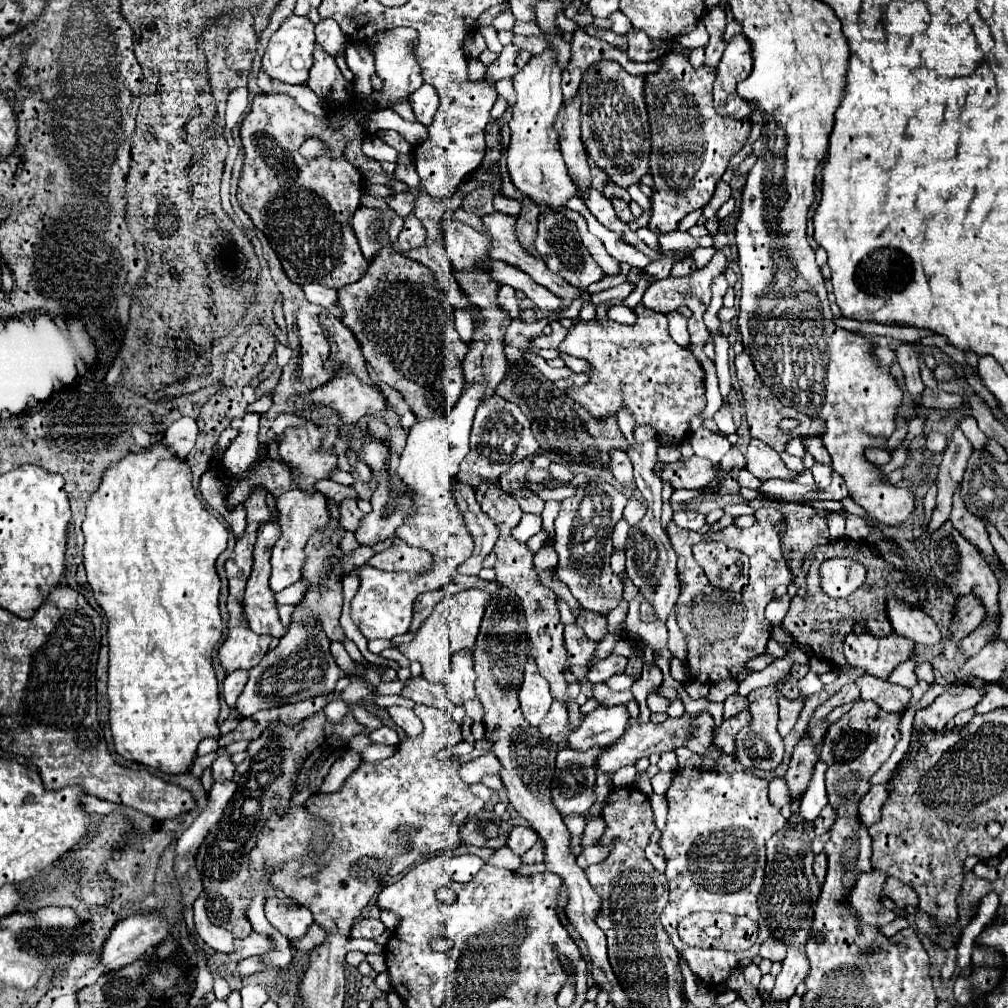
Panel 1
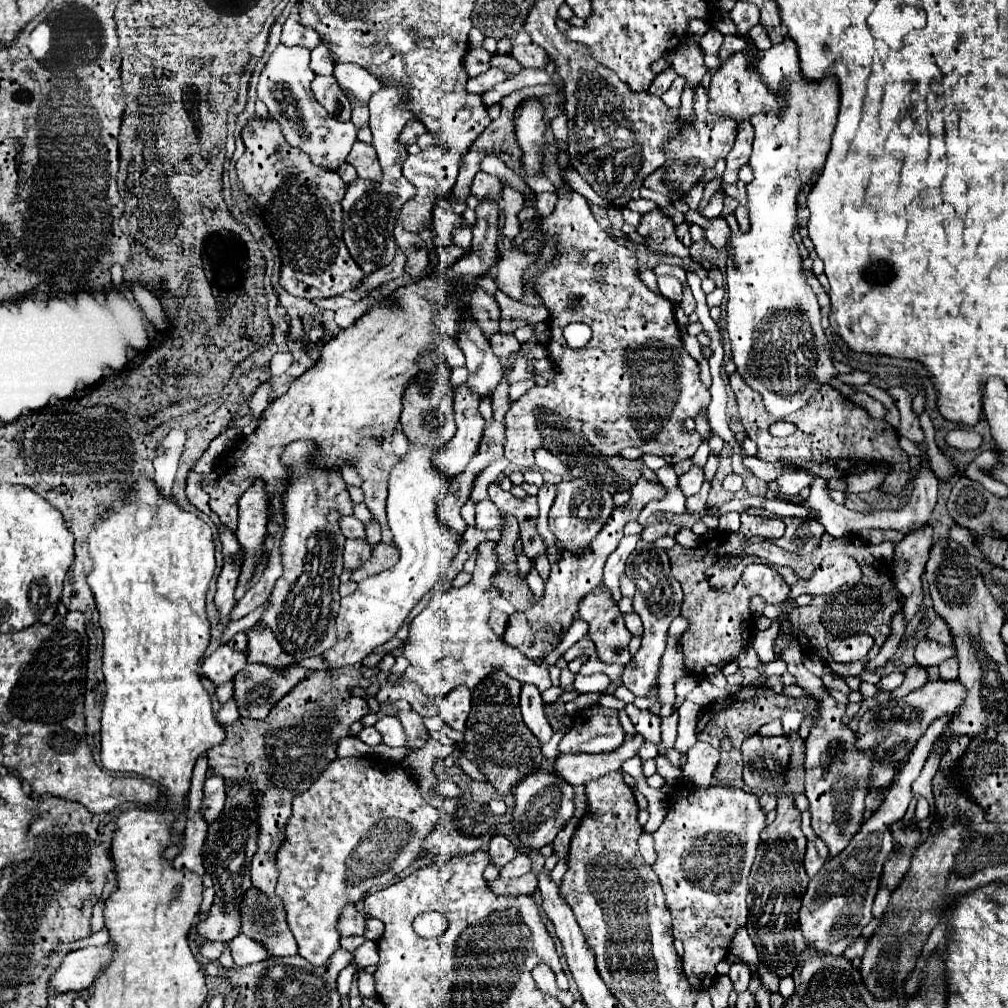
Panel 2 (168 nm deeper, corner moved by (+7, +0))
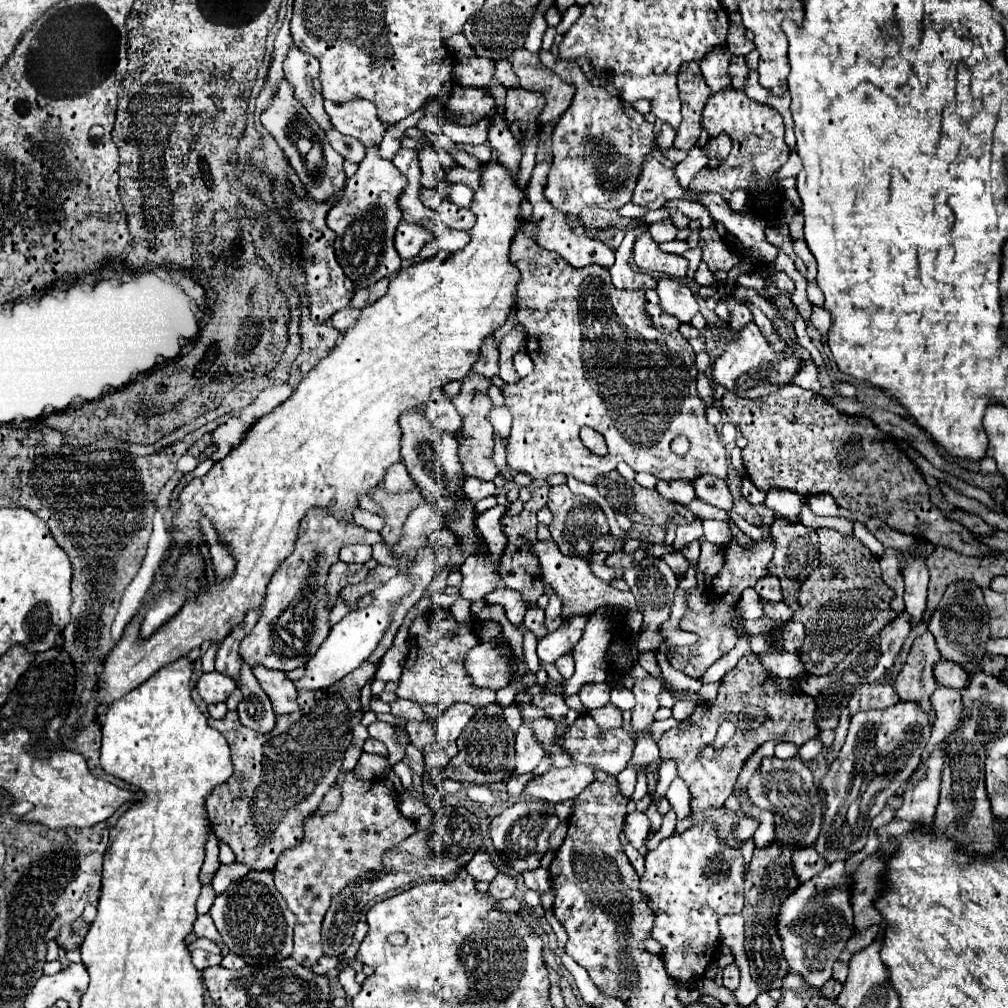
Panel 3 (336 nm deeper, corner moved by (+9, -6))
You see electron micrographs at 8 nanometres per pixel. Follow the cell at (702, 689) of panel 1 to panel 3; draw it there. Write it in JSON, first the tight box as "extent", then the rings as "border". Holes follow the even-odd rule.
{"extent":[672,699,697,721],"border":[[[687,699],[677,701],[672,708],[672,716],[678,721],[683,721],[693,713],[697,704],[697,702]]]}

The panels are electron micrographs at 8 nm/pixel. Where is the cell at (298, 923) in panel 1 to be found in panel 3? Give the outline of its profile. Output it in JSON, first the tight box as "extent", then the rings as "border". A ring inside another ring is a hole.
{"extent":[208,663,378,869],"border":[[[362,663],[356,671],[352,671],[348,677],[344,677],[342,683],[332,685],[322,691],[312,691],[312,693],[300,693],[300,711],[290,713],[290,715],[280,715],[276,721],[276,727],[268,735],[260,735],[244,725],[238,723],[238,713],[228,711],[224,719],[208,719],[210,727],[218,729],[230,749],[232,749],[232,763],[234,763],[234,773],[228,779],[228,785],[220,785],[208,801],[208,817],[212,821],[212,829],[218,837],[218,843],[226,843],[234,855],[236,861],[250,865],[252,869],[274,869],[278,855],[286,849],[292,849],[296,843],[302,841],[302,831],[304,831],[304,819],[310,817],[316,807],[320,805],[324,793],[330,789],[332,781],[336,781],[340,773],[340,765],[344,759],[344,749],[352,743],[352,727],[360,723],[362,711],[360,711],[360,691],[366,685],[368,679],[374,677],[378,665],[372,663]]]}

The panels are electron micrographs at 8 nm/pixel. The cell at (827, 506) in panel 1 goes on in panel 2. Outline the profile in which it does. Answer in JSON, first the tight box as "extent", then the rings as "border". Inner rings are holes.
{"extent":[894,525,933,621],"border":[[[930,525],[906,535],[896,543],[896,561],[894,561],[894,583],[896,589],[904,595],[904,615],[910,621],[922,605],[922,581],[920,575],[924,571],[928,549],[933,540],[933,529]]]}

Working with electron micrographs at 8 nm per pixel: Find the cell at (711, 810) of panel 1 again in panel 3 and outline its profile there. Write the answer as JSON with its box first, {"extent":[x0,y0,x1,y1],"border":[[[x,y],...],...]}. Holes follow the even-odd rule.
{"extent":[640,821,744,983],"border":[[[708,821],[696,823],[680,835],[662,839],[654,851],[648,851],[646,873],[640,877],[640,891],[648,897],[650,909],[656,913],[652,937],[662,945],[660,955],[668,975],[680,983],[698,983],[704,977],[708,963],[714,961],[720,945],[718,917],[742,911],[744,905],[744,865],[740,847],[730,847],[720,841]]]}

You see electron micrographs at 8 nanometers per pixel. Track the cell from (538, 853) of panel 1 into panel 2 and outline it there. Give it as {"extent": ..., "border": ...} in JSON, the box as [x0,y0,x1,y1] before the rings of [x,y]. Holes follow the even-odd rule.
{"extent":[500,853,532,879],"border":[[[520,853],[516,859],[512,859],[506,867],[500,869],[500,877],[512,879],[512,877],[522,877],[532,869],[532,859],[526,853]]]}

